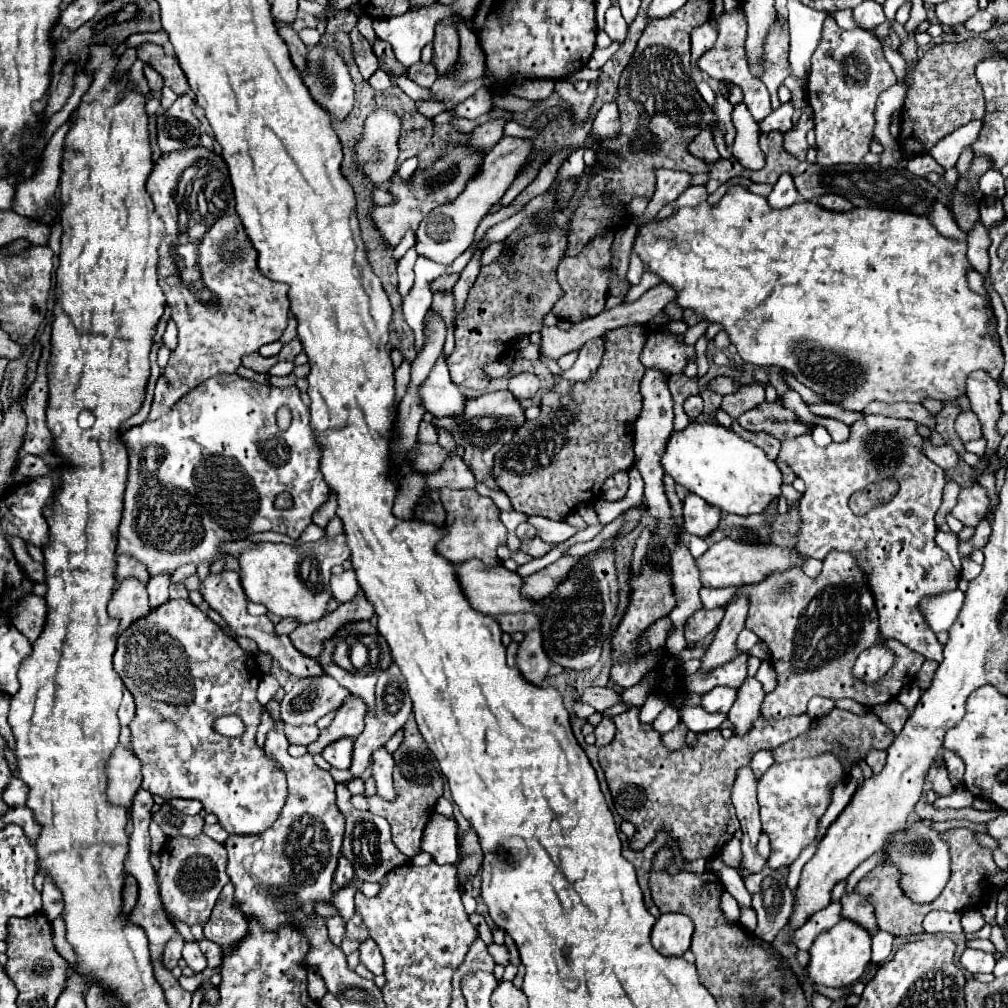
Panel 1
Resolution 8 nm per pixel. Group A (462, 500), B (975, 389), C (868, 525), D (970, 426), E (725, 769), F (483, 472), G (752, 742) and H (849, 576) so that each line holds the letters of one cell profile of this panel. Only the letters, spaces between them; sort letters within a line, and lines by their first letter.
A
B
C
D
E G
F
H

